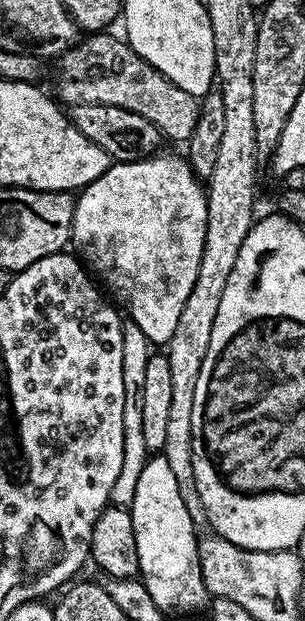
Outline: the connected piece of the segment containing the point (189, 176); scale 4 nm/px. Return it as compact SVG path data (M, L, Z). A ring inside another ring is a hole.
M157 153L154 155L148 156L146 159L135 159L132 163L118 163L113 162L112 167L110 169L106 169L106 173L102 173L102 177L98 177L98 181L94 181L86 188L83 188L75 196L76 208L74 209L74 219L72 221L72 238L70 240L71 246L78 252L79 258L83 260L85 264L93 271L93 274L99 278L102 277L104 283L103 286L110 292L112 291L111 298L127 313L128 310L129 320L134 322L141 329L142 333L145 333L148 341L151 344L156 345L156 343L160 343L160 345L166 345L170 341L170 337L174 337L174 328L178 325L178 317L182 314L182 305L186 305L186 297L190 297L190 289L194 289L194 277L198 277L198 265L202 261L202 249L204 248L204 242L206 241L206 217L208 216L208 196L206 194L206 187L201 180L196 178L196 174L192 171L192 166L189 165L187 158L181 157L180 159L176 155L164 155L165 153Z

